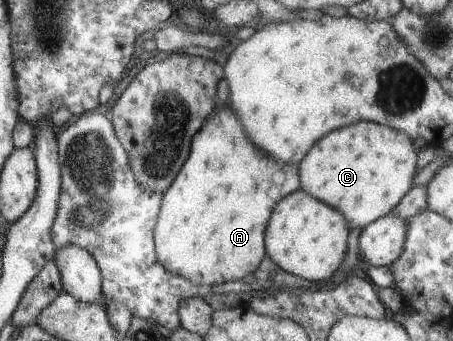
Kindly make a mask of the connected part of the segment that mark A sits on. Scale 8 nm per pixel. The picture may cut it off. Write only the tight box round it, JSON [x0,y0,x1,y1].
[153,105,299,286]

